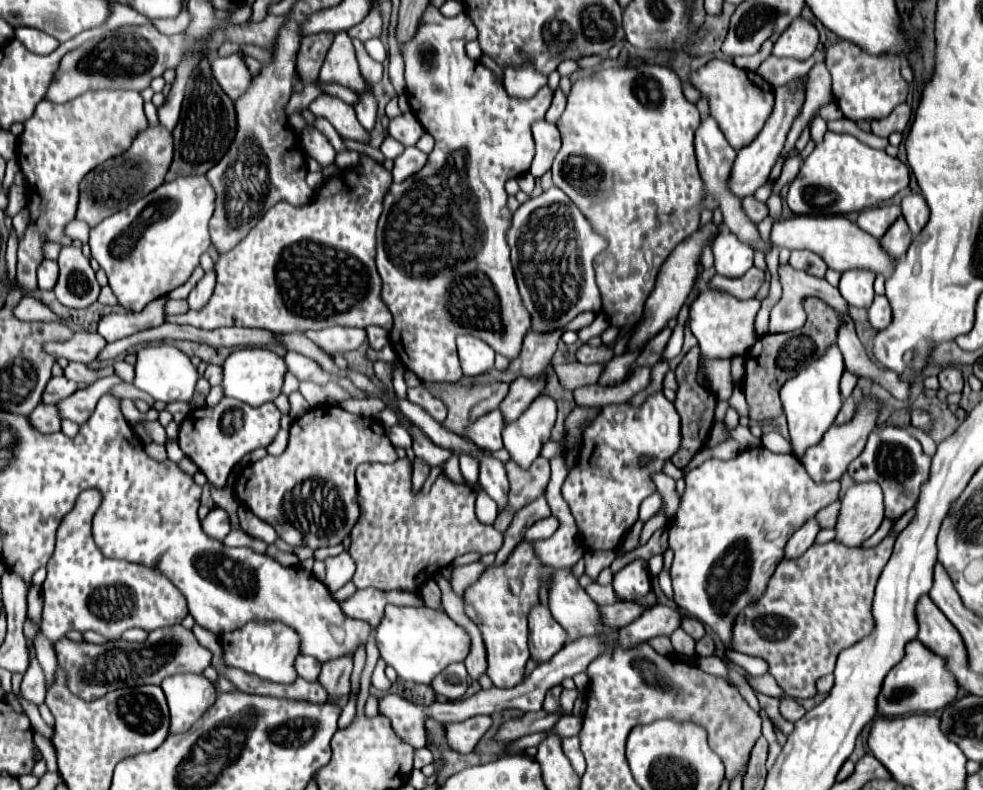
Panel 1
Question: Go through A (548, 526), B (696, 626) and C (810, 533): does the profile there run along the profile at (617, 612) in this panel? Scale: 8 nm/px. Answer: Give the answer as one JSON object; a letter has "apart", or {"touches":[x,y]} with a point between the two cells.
{"A":"apart","B":"apart","C":"apart"}

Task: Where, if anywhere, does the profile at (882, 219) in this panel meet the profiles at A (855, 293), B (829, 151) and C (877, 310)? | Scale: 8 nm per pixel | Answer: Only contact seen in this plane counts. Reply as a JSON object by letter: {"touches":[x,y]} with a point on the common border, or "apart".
{"A":"apart","B":{"touches":[876,205]},"C":"apart"}

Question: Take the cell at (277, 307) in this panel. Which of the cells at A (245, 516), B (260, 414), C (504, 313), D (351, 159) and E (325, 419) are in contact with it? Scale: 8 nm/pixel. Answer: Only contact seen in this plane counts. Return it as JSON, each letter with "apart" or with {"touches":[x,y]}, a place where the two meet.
{"A":"apart","B":"apart","C":{"touches":[375,260]},"D":{"touches":[352,165]},"E":"apart"}

